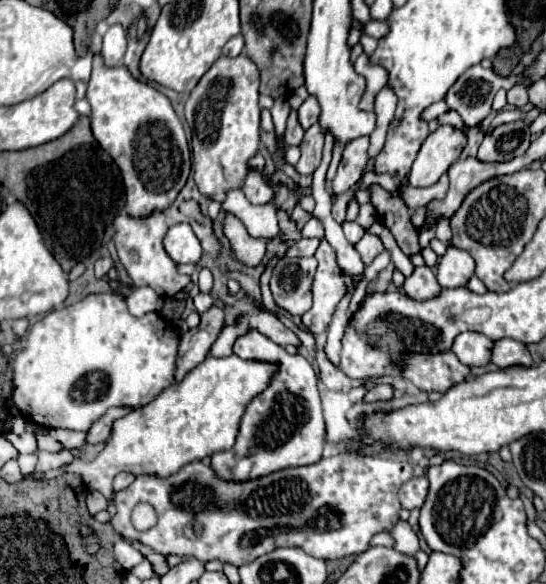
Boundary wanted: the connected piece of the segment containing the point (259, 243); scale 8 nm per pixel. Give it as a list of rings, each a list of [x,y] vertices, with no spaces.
[[[227,212],[225,220],[223,220],[223,234],[231,244],[235,260],[239,260],[241,264],[245,264],[249,268],[257,268],[263,262],[263,256],[267,252],[267,244],[271,240],[249,236],[243,222],[231,212]]]

